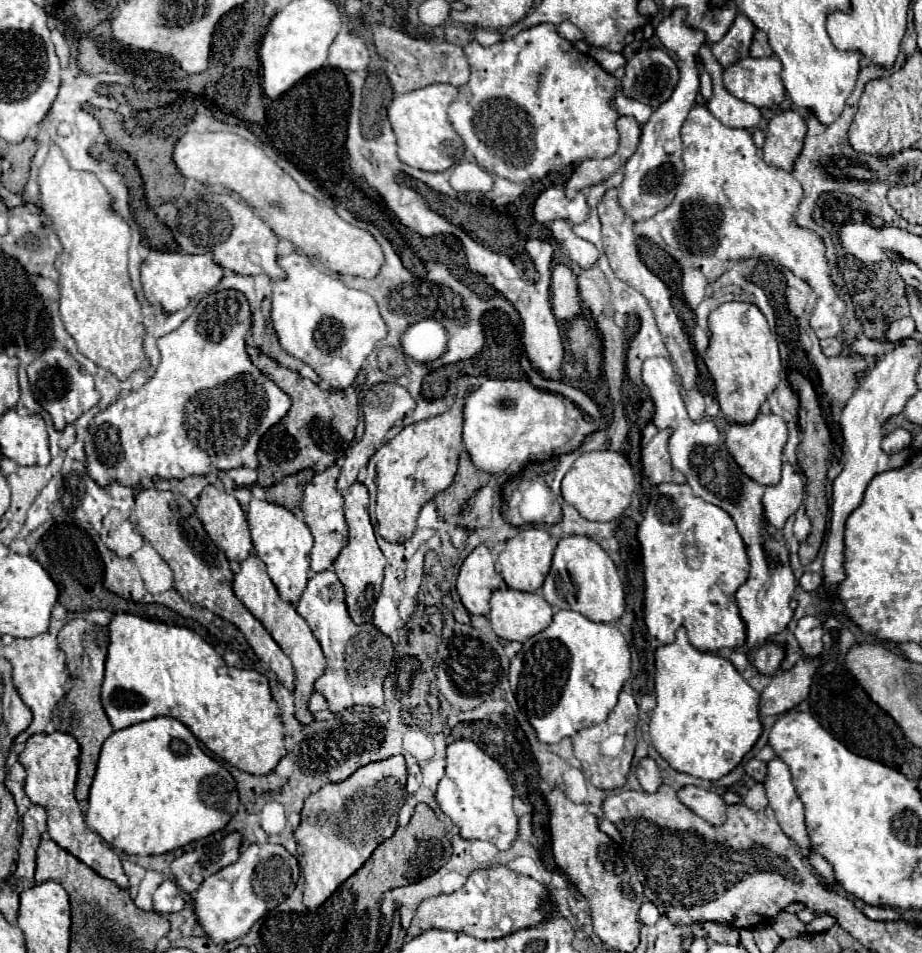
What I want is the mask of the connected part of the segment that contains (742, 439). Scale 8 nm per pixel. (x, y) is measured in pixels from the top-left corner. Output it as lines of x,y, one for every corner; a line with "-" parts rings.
759,413
753,423
747,425
729,425
725,433
725,445
737,465
749,475
753,481
761,485
775,485
781,479
781,463
783,463
783,447
787,443
787,425
779,415

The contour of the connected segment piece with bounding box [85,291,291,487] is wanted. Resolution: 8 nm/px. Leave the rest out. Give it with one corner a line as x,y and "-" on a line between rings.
217,291
201,299
193,315
179,329
157,341
161,363
155,375
139,391
121,397
111,407
95,415
89,435
85,437
87,475
99,487
107,487
111,483
135,487
145,477
185,479
191,475
207,475
211,469
257,469
259,441
269,427
287,415
291,401
287,393
283,393
249,361
245,351
245,335
249,329
251,311
243,293

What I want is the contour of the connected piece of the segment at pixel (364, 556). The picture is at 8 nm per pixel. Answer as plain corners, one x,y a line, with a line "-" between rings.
353,483
345,493
345,521
349,527
349,541
347,545
341,549
339,557
333,563
333,571
337,573
339,581
345,587
347,593
347,607
349,607
349,615
353,617
353,621
357,623
365,623
371,621
373,617
373,603
377,599
377,595
381,593
381,583
383,583
383,569
385,569
385,557
375,541
373,535
373,525
369,521
369,495
367,495
367,487
361,483

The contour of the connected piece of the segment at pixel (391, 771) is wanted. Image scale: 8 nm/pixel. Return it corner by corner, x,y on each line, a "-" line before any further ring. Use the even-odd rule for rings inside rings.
395,755
383,761
369,763
361,769
357,769
349,779
341,783
329,783
321,787
317,793
311,793
305,799
303,811
301,811
301,823
293,831
297,843
303,849
303,903
307,909
315,911
325,899
331,897
331,893
347,881
375,851
375,847
391,837
397,829
397,811
401,803
407,799
405,784
407,771
405,771
405,759
403,755

